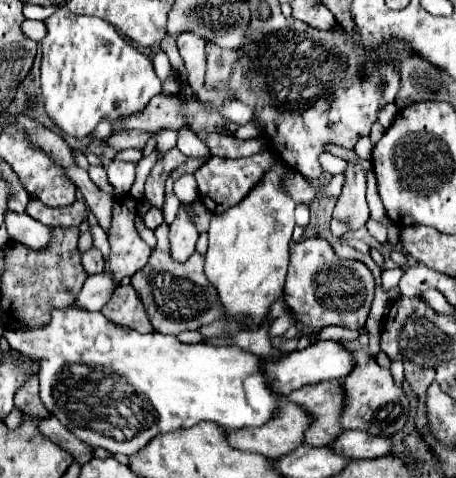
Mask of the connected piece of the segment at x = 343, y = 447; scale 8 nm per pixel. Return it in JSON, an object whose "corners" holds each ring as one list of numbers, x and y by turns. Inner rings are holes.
{"corners":[[347,431,341,433,339,439,331,443,331,447,349,459,375,459,375,457,389,455,393,449,393,441,391,437]]}

